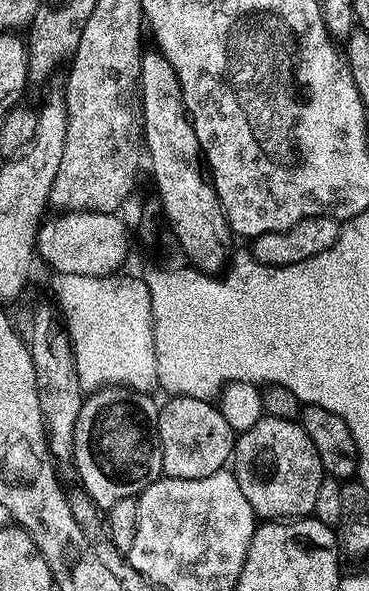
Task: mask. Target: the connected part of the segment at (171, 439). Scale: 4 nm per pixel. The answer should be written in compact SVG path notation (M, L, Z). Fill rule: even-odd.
M169 396L167 400L159 406L156 415L164 473L178 479L206 479L206 475L225 468L232 460L237 434L232 432L219 408L212 401L193 397Z

